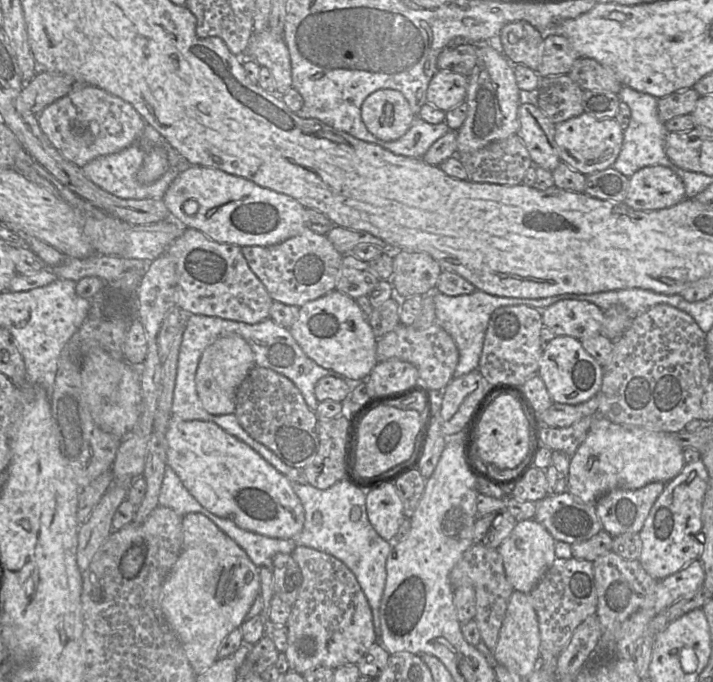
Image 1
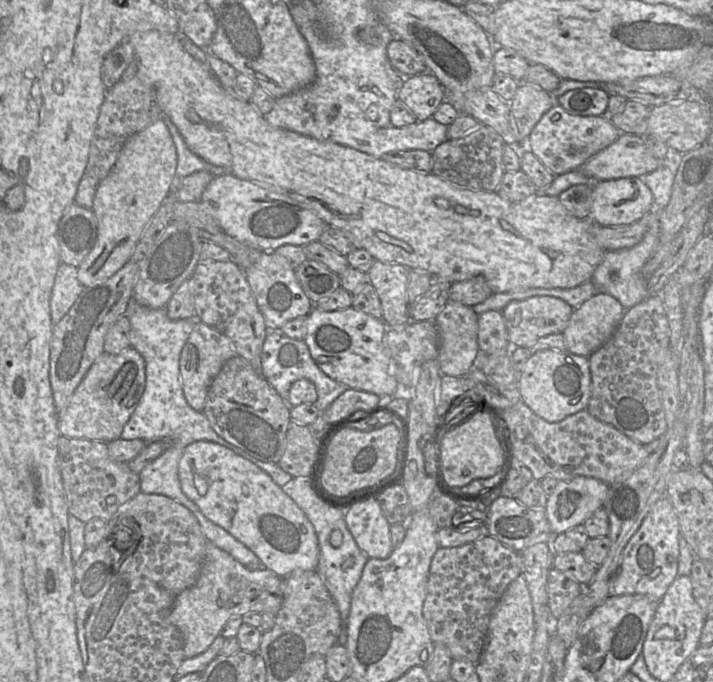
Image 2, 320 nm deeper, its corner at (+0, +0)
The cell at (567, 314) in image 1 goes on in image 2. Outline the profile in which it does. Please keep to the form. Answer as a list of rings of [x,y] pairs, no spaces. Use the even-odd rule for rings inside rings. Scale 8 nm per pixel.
[[[534,296],[521,301],[512,301],[501,311],[509,343],[512,347],[532,346],[539,338],[562,333],[574,311],[567,302],[552,296]]]

